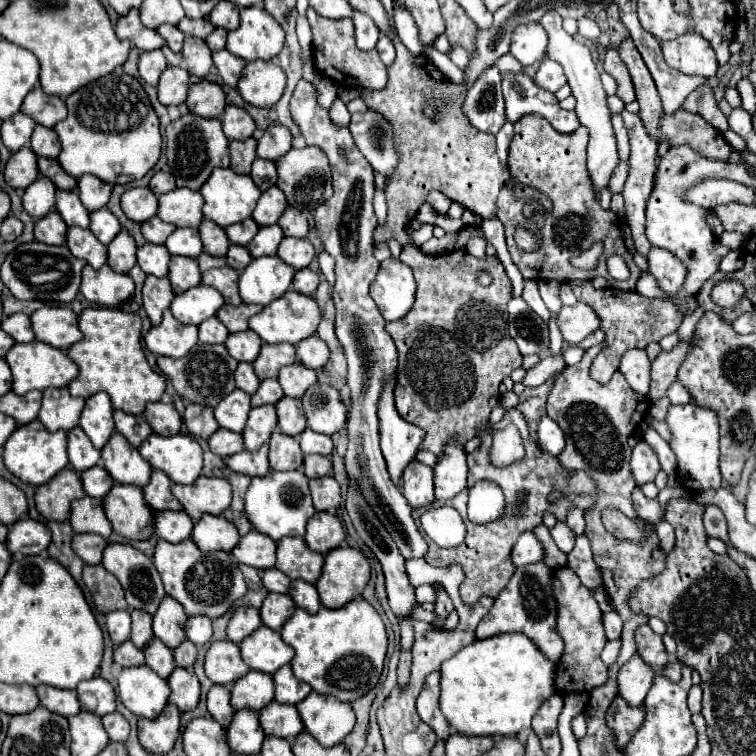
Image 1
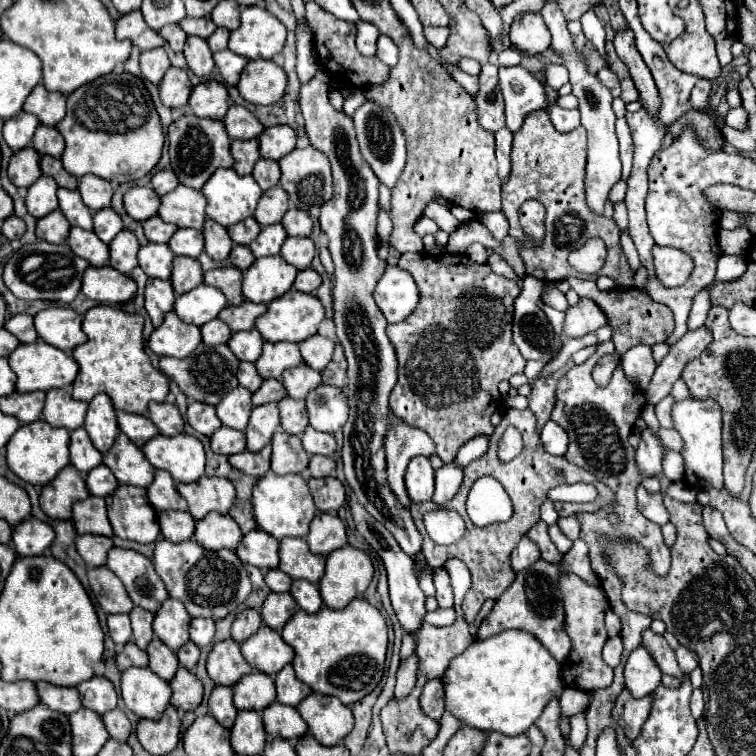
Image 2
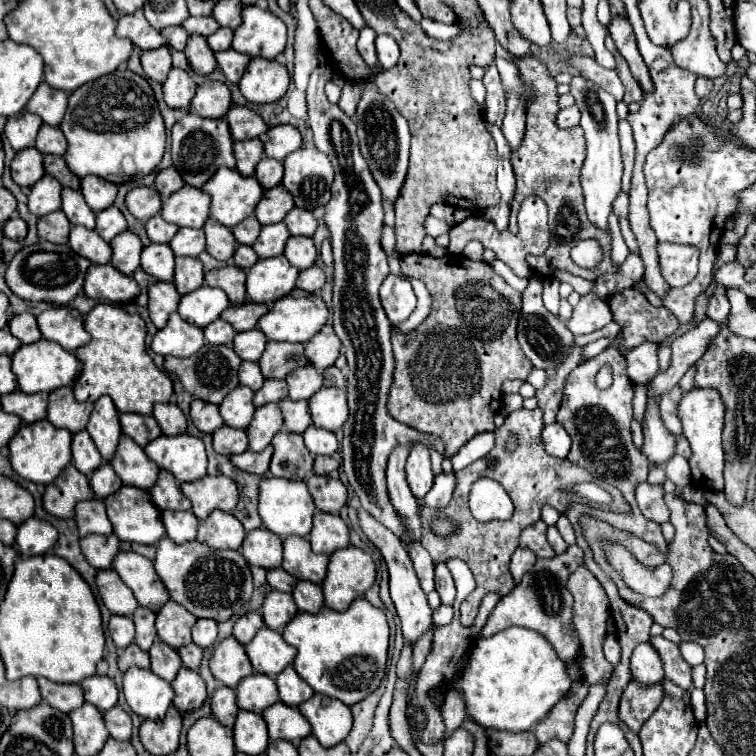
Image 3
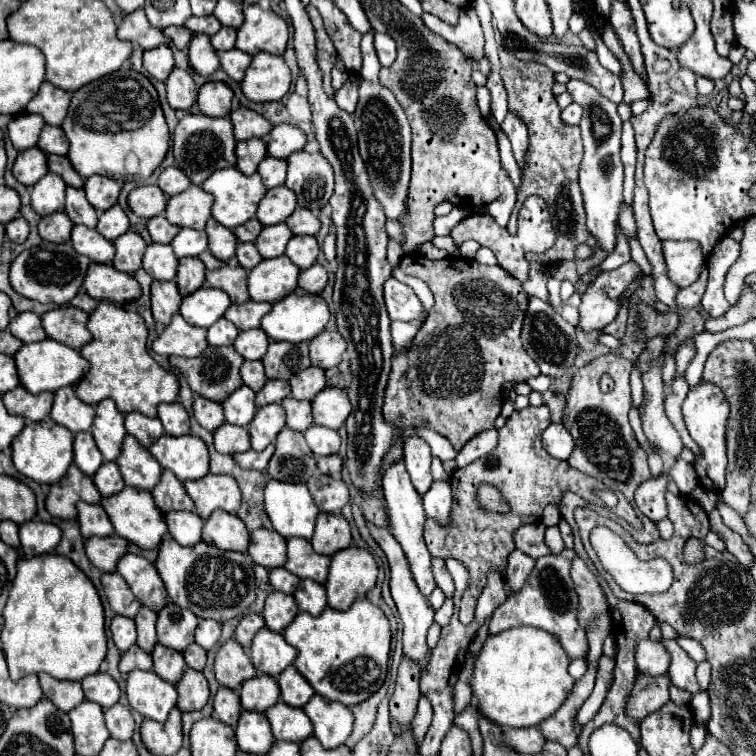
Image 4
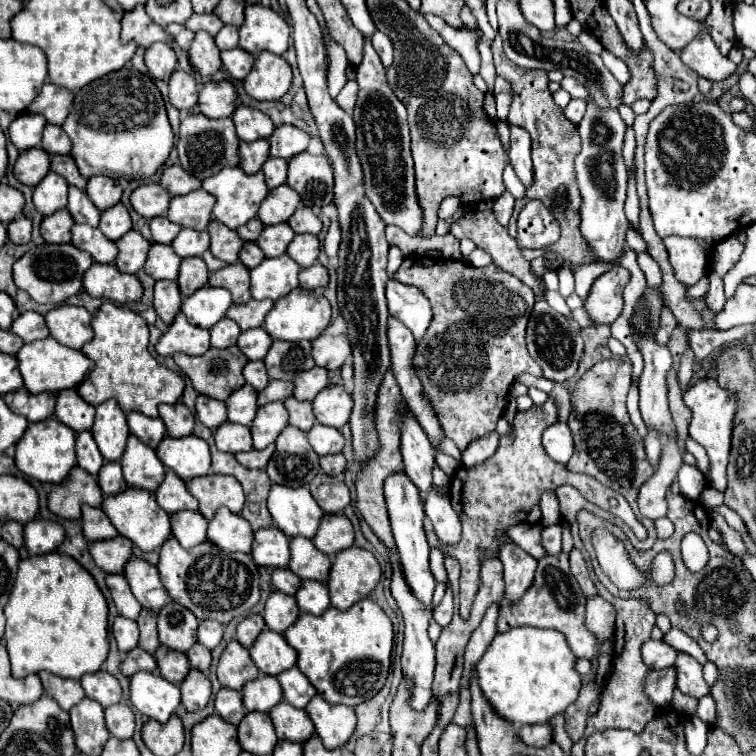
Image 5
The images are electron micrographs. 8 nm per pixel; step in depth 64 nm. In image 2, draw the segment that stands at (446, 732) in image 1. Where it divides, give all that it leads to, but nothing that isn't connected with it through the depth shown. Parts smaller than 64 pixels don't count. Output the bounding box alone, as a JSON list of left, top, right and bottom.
[420,678,444,722]

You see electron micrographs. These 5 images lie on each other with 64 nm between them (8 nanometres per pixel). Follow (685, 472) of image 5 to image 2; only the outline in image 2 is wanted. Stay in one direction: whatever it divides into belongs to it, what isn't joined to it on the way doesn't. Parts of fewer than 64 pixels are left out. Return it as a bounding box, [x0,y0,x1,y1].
[662,448,684,482]

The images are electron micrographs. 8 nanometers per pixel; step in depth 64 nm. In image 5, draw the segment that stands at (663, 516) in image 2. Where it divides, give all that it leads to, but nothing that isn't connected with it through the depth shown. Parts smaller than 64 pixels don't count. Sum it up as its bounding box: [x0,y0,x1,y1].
[638,440,682,520]

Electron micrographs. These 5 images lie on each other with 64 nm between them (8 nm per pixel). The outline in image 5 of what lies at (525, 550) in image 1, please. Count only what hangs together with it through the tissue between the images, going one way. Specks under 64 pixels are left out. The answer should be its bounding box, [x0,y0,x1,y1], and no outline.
[500,540,536,602]

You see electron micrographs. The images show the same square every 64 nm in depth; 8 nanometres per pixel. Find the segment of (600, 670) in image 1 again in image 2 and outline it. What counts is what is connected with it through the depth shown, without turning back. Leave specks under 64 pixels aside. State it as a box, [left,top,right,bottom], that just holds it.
[558,572,612,690]

